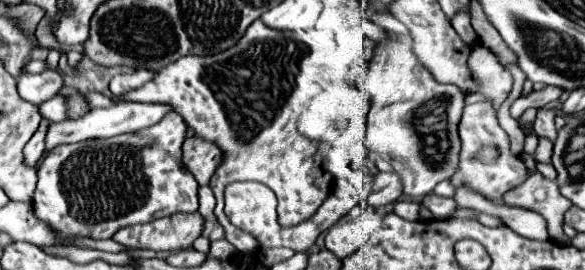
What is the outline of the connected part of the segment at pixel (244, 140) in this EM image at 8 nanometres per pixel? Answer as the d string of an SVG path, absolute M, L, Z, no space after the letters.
M255 20L233 48L211 56L187 54L167 64L139 90L113 98L113 102L169 104L185 118L187 124L191 124L191 130L199 138L221 146L225 162L217 168L209 182L217 198L213 212L223 226L225 238L243 254L259 250L259 242L251 234L235 227L225 215L224 192L227 184L237 180L269 184L279 200L279 224L293 226L309 220L317 212L331 188L333 192L333 182L336 186L351 184L359 194L359 202L355 205L365 209L371 192L389 184L391 174L395 172L393 166L371 152L367 144L363 144L366 147L325 144L305 140L305 136L297 132L297 120L303 102L307 102L305 60L301 60L303 56L295 60L289 56L289 30L273 30L261 20Z

